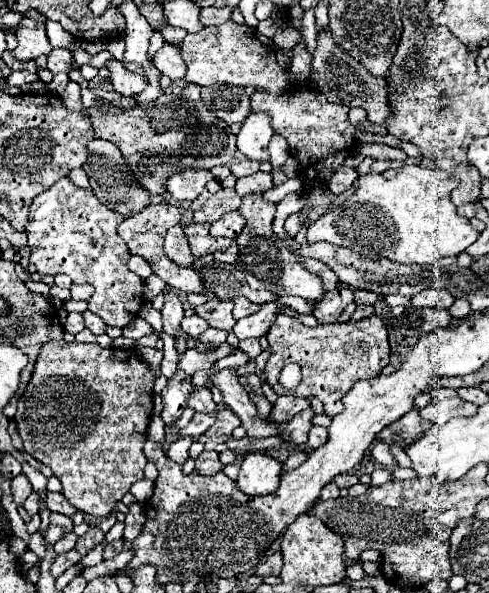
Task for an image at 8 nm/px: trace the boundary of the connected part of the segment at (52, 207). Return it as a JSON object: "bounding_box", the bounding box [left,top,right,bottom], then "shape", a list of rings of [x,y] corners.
{"bounding_box":[25,177,143,327],"shape":[[[69,177],[59,179],[43,195],[37,195],[25,233],[29,239],[29,261],[37,267],[39,275],[65,273],[73,283],[89,283],[95,287],[89,299],[89,311],[99,315],[105,325],[125,327],[129,325],[143,303],[143,279],[127,269],[131,257],[125,241],[117,235],[117,227],[123,219],[107,205],[103,205],[93,193],[75,187]]]}

